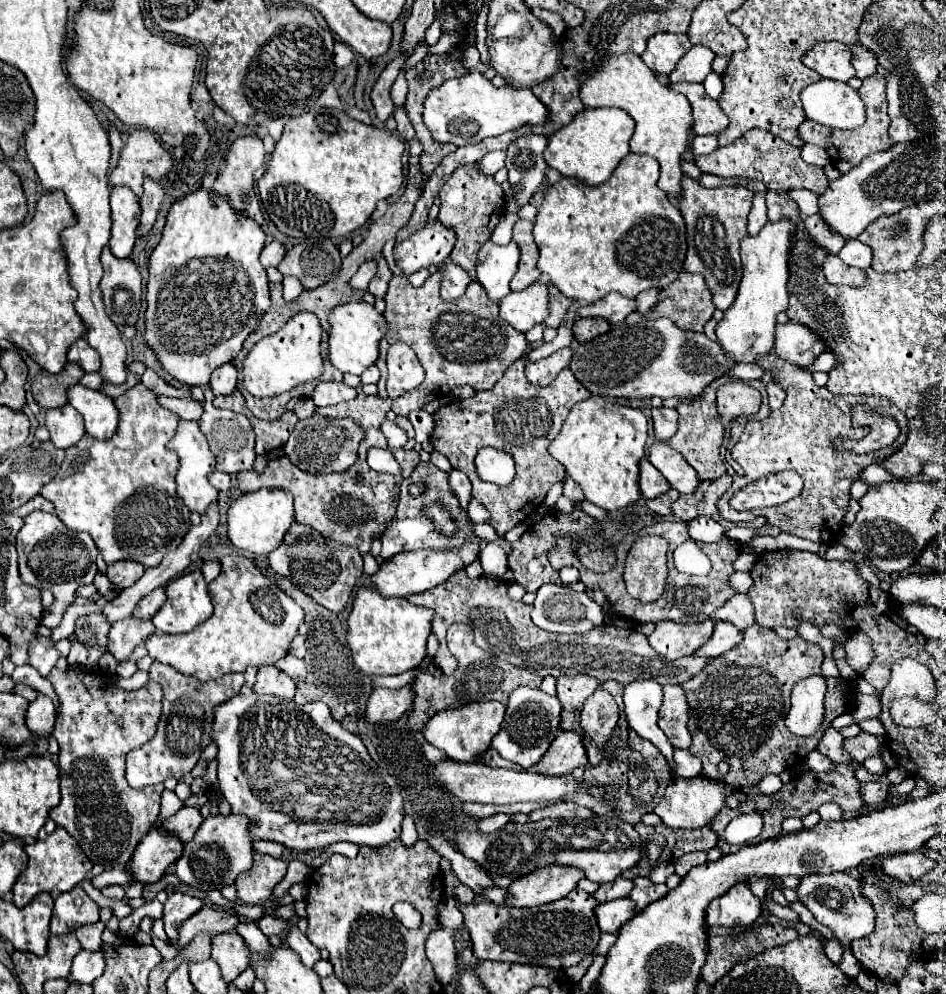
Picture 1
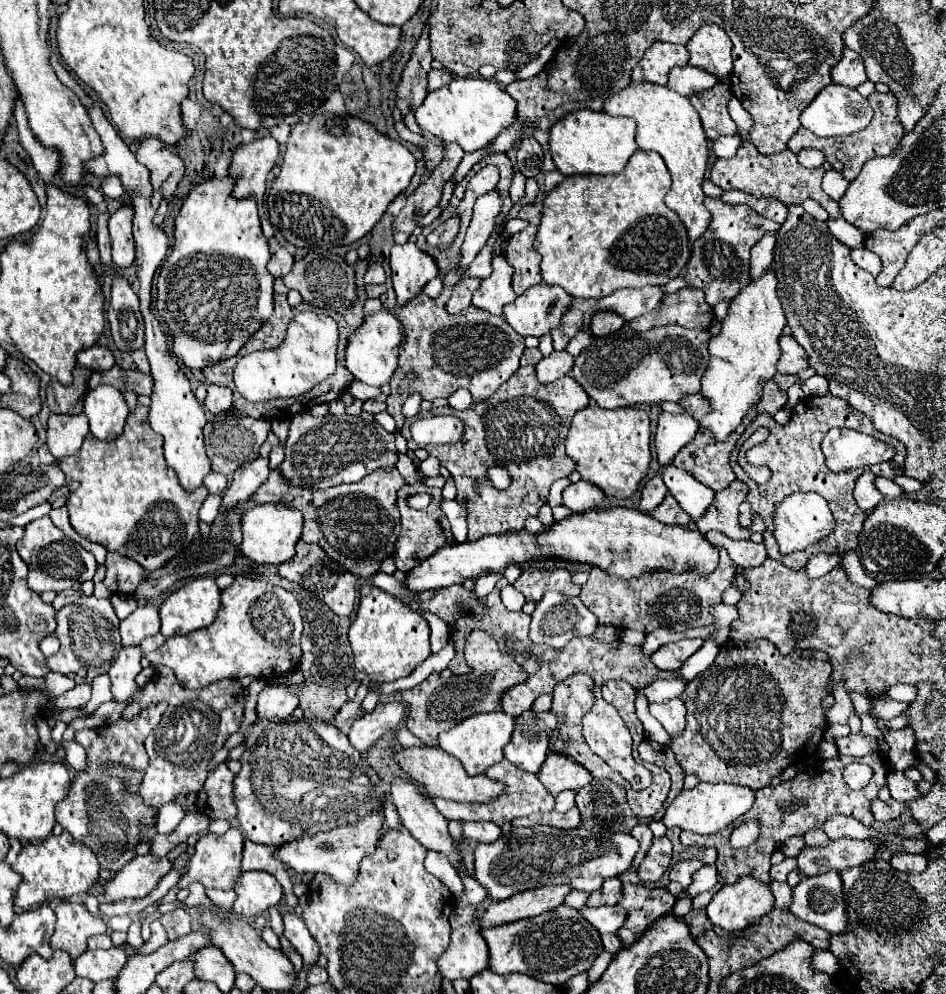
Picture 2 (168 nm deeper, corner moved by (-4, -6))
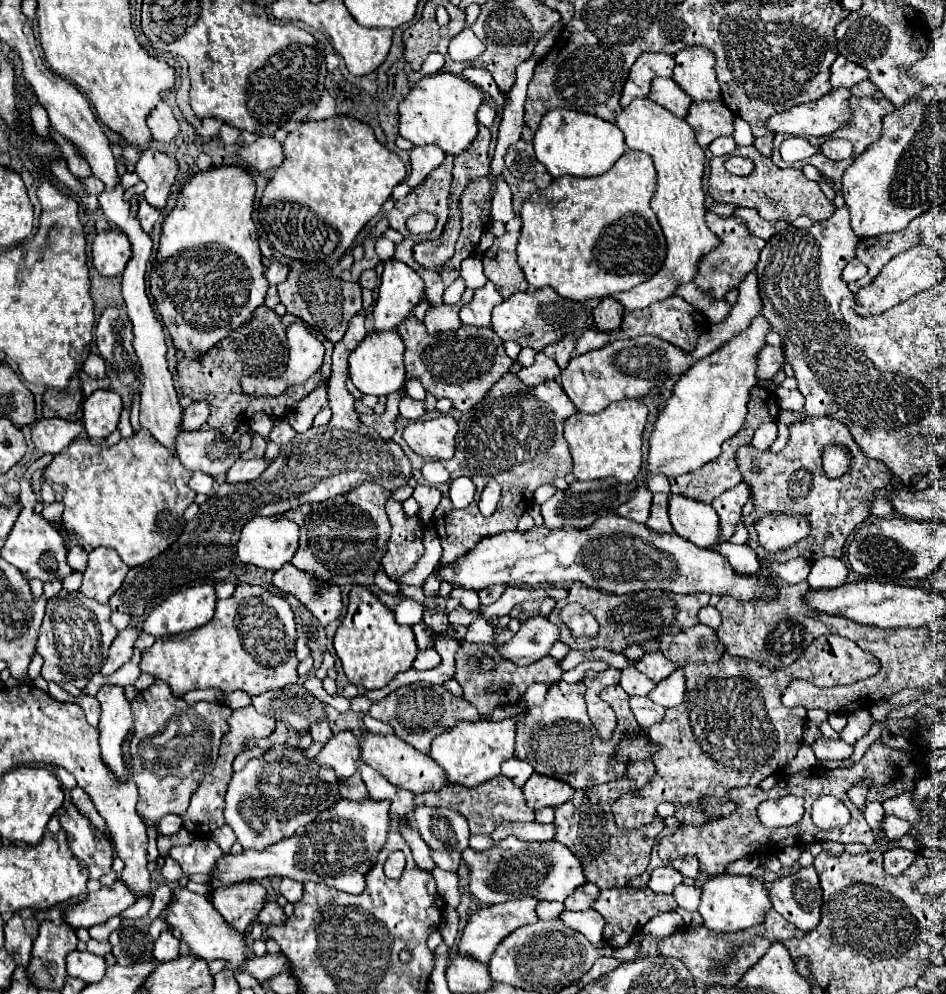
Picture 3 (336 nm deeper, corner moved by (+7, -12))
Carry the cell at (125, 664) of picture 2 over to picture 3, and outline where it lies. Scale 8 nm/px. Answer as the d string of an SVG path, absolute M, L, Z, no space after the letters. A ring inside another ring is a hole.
M104 684L98 690L96 698L102 704L102 718L98 724L102 760L110 766L116 778L126 778L130 776L130 772L124 768L122 742L134 728L130 700L126 698L124 688L114 684Z

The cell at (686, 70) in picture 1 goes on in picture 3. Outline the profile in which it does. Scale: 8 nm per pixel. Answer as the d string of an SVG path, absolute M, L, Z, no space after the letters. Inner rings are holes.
M672 78L652 80L652 90L650 90L648 98L654 100L656 104L668 108L678 118L684 118L690 104L692 104L692 98Z

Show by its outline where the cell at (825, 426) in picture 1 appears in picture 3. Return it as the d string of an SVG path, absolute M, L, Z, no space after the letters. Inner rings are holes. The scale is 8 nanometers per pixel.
M804 416L800 422L790 424L790 438L782 452L772 454L770 450L766 450L764 454L756 454L756 452L748 454L746 448L740 448L736 452L736 462L742 472L742 480L750 486L750 496L754 502L754 510L744 518L746 530L750 534L748 546L762 560L778 562L778 564L784 564L798 556L802 556L806 560L818 560L824 556L840 558L844 542L850 536L850 532L870 516L870 512L868 512L870 494L876 488L888 486L888 480L892 480L892 472L886 468L886 464L864 456L864 452L860 452L860 446L852 440L852 434L848 432L848 428L830 416ZM826 444L848 446L848 450L852 454L852 468L844 478L830 480L824 476L820 452L822 452L822 446L826 446ZM758 462L760 462L762 474L756 474L752 470L752 466ZM772 510L790 512L790 514L806 514L812 524L810 536L786 552L764 554L764 550L756 542L754 522Z

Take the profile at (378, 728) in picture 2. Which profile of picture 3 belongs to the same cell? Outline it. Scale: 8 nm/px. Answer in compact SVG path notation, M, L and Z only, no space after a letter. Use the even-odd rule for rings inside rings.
M350 730L338 732L326 742L322 752L314 760L320 766L332 766L336 770L338 780L350 778L358 770L358 764L360 764L358 736Z

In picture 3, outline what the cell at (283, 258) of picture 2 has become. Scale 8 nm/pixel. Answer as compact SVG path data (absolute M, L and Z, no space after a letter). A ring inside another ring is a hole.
M272 262L272 264L266 268L266 278L268 278L268 282L274 284L274 286L280 284L280 282L284 282L286 276L288 276L288 266L284 266L284 264L280 264L280 262Z

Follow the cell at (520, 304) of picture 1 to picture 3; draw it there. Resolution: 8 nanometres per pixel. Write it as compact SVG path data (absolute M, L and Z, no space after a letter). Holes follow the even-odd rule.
M550 286L540 290L516 292L492 310L492 330L506 342L514 340L520 346L542 350L566 334L580 334L586 330L586 314L582 304L558 296Z

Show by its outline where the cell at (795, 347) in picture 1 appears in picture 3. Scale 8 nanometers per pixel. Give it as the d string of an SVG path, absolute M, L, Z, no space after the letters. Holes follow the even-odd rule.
M764 346L758 354L758 372L756 376L760 380L770 380L776 376L776 372L782 370L784 364L784 350L780 346Z

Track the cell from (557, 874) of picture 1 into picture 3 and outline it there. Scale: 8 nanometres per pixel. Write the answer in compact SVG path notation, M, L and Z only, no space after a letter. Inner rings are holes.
M520 898L520 900L510 900L510 902L504 902L504 904L494 904L494 906L484 906L484 908L478 908L464 932L462 932L462 938L460 938L460 944L458 944L458 950L464 952L464 954L470 954L474 956L476 960L488 964L492 952L496 950L496 946L500 944L500 940L504 940L504 936L508 936L512 930L524 926L524 924L534 924L538 922L538 916L536 916L536 904L538 900L532 900L532 898Z

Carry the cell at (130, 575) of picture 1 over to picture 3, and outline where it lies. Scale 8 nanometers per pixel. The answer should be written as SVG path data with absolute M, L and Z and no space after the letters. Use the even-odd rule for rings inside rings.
M96 548L88 554L88 568L80 592L100 604L108 604L112 592L122 586L128 570L130 568L112 548Z

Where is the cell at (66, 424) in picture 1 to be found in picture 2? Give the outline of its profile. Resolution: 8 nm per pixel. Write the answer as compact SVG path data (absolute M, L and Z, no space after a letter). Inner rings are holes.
M51 414L47 420L47 446L59 460L67 454L75 454L75 450L81 448L87 432L89 422L85 414Z

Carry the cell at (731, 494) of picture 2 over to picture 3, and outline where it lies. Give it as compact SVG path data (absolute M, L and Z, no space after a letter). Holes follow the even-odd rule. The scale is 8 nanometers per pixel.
M742 482L736 488L730 488L730 490L722 492L712 502L712 508L716 510L716 514L720 518L720 540L722 542L728 542L730 536L734 534L736 524L742 518L742 506L748 502L748 498L750 498L750 490Z

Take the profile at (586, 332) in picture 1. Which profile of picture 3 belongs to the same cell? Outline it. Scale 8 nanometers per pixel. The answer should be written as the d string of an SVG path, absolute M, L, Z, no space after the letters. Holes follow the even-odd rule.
M604 298L594 310L594 324L600 332L614 332L620 326L620 304L614 298Z

